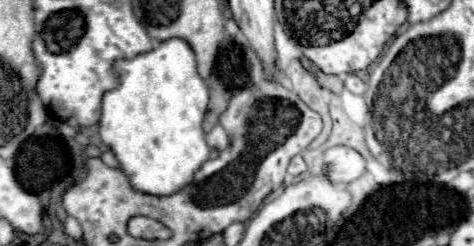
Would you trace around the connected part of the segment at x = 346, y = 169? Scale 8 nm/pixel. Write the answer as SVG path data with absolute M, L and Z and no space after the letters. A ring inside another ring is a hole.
M349 146L331 148L327 154L327 162L329 162L329 176L341 178L341 182L357 180L367 166L365 158Z

